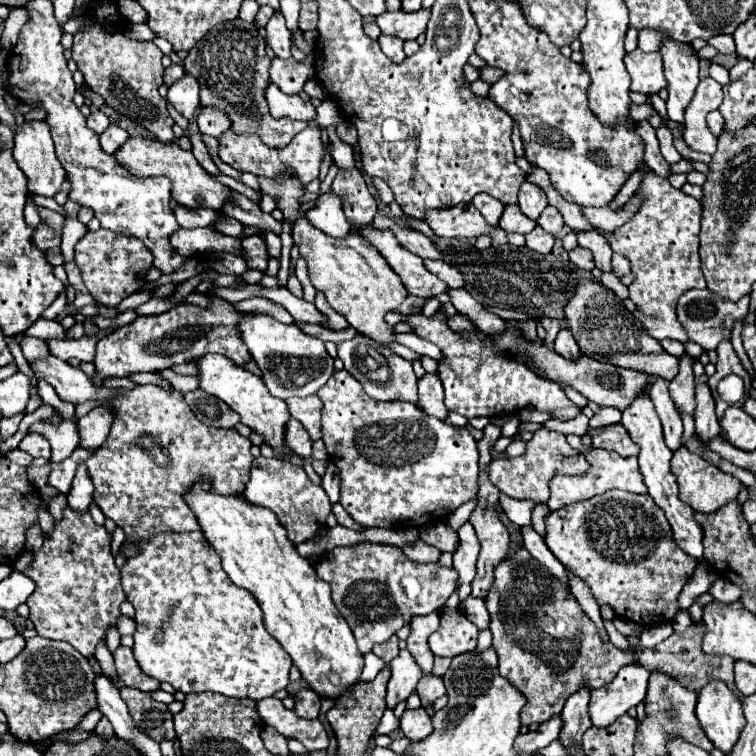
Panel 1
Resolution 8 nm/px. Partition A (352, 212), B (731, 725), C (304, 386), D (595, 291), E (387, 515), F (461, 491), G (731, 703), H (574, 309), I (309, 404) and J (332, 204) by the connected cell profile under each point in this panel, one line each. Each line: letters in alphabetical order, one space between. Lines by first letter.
A
B G
C
D H
E F
I
J

